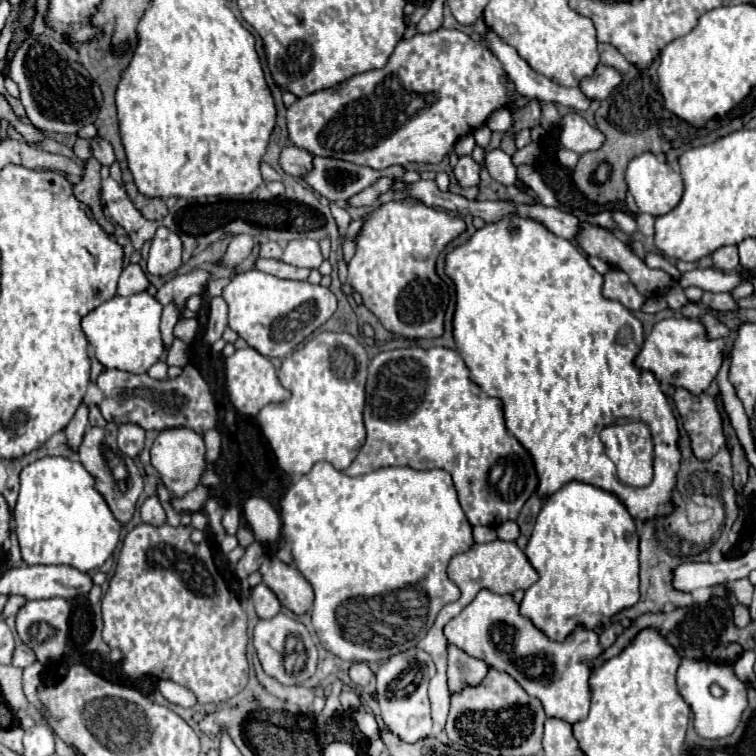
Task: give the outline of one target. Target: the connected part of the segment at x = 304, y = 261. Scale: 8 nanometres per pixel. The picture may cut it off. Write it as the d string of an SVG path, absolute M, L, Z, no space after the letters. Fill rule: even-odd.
M292 240L288 242L282 260L292 266L318 268L322 264L322 252L316 240Z

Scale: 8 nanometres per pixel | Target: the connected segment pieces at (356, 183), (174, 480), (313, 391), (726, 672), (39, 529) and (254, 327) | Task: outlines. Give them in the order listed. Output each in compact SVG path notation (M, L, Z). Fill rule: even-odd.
M312 156L312 170L306 176L302 176L302 180L320 196L328 198L330 202L338 202L348 200L352 194L358 194L360 190L364 190L364 186L376 182L380 174L402 174L402 172L404 168L400 166L390 166L382 172L336 158Z
M166 428L154 440L150 454L152 454L152 466L160 472L164 486L172 492L172 496L180 498L200 484L200 476L206 466L206 446L202 434L194 432L192 428Z
M320 332L286 356L282 368L278 370L278 378L282 386L292 392L292 396L280 404L264 406L264 410L258 414L260 428L276 454L278 466L286 474L306 474L316 462L322 460L334 464L338 470L346 470L352 464L366 440L366 428L362 420L366 402L366 368L368 356L364 346L346 332Z
M682 658L678 672L676 672L676 686L678 686L678 694L692 708L696 734L706 740L718 740L718 738L730 736L736 730L740 716L748 706L748 696L746 696L748 686L734 674L732 664L716 664L710 660ZM712 684L718 684L724 690L724 696L720 696L720 698L712 696L712 692L710 692Z
M46 456L22 468L14 524L22 560L28 566L70 564L80 572L100 568L110 558L122 528L96 490L96 478L82 462L64 456Z
M250 270L238 274L224 288L222 298L226 300L230 314L228 326L240 334L262 356L282 358L304 342L316 328L320 328L336 310L336 296L324 288L310 282L282 280L260 270Z

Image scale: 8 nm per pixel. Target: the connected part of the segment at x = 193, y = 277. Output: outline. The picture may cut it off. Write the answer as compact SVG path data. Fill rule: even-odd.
M192 270L188 274L176 274L172 280L164 282L158 292L156 292L156 300L166 306L166 304L176 304L178 310L178 320L184 320L184 310L186 310L186 302L190 296L194 294L202 294L206 288L206 282L210 280L210 272L208 270Z

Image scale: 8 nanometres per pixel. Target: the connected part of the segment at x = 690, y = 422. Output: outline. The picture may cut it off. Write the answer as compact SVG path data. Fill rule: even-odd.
M676 388L674 404L682 418L684 430L690 436L690 448L700 462L708 462L724 444L722 416L716 402L708 394L692 394L686 388Z

